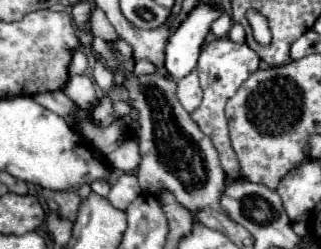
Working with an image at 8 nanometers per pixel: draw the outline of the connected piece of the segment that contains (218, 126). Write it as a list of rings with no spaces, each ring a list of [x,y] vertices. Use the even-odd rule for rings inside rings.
[[[213,39],[207,43],[199,55],[199,65],[197,73],[201,79],[201,89],[203,89],[203,103],[197,111],[191,113],[193,121],[201,127],[201,131],[213,141],[213,147],[219,153],[219,161],[223,171],[227,173],[227,179],[239,179],[241,169],[237,155],[231,147],[231,141],[227,139],[227,117],[225,117],[225,103],[229,97],[235,95],[235,91],[241,87],[245,79],[249,79],[251,73],[259,69],[259,55],[247,45],[247,43],[233,43],[231,39]]]

